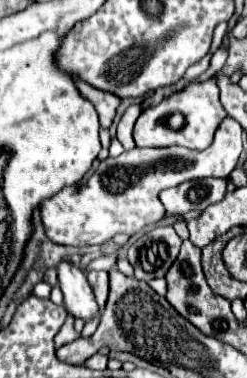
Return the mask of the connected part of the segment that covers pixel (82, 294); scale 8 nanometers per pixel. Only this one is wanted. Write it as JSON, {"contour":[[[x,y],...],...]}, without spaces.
{"contour":[[[60,261],[58,265],[58,285],[64,295],[64,309],[82,321],[90,321],[92,317],[100,315],[98,303],[94,299],[92,287],[82,269],[68,261]]]}

